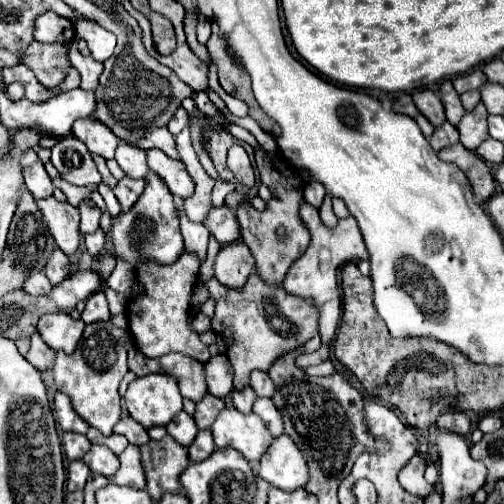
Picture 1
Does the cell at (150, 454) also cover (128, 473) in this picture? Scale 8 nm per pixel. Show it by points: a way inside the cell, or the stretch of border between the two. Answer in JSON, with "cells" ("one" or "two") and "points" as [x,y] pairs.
{"cells":"two","points":[[139,447],[141,464],[143,465],[143,470],[146,476],[146,489]]}

